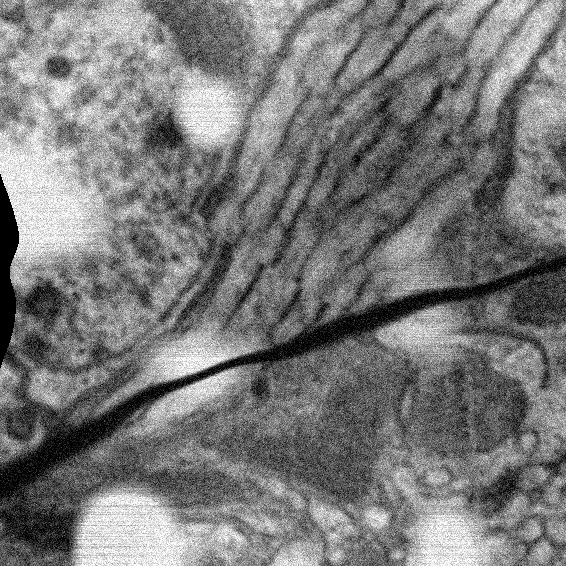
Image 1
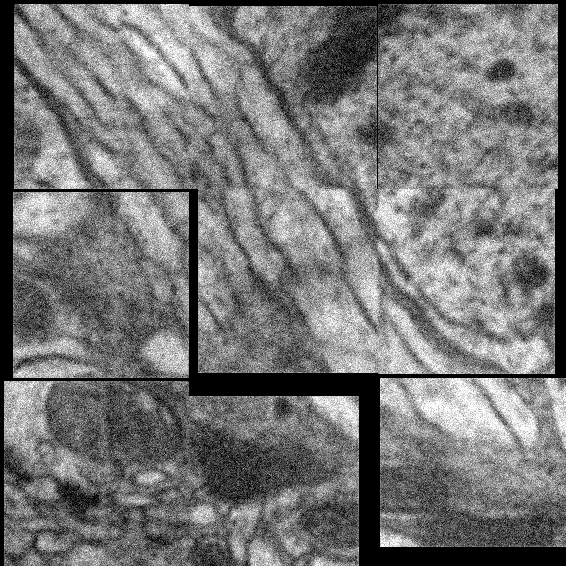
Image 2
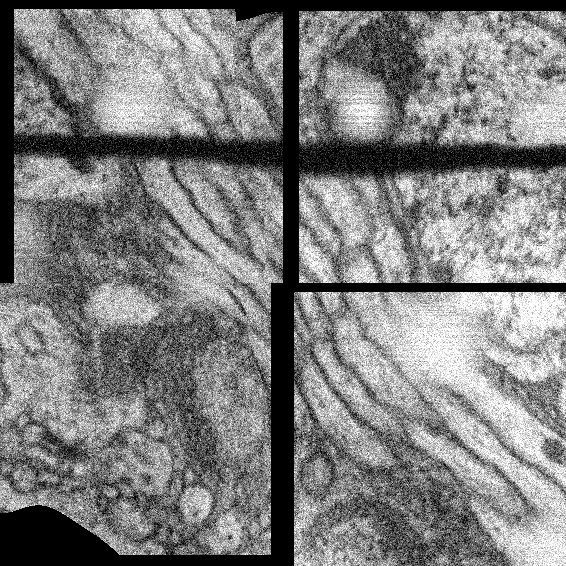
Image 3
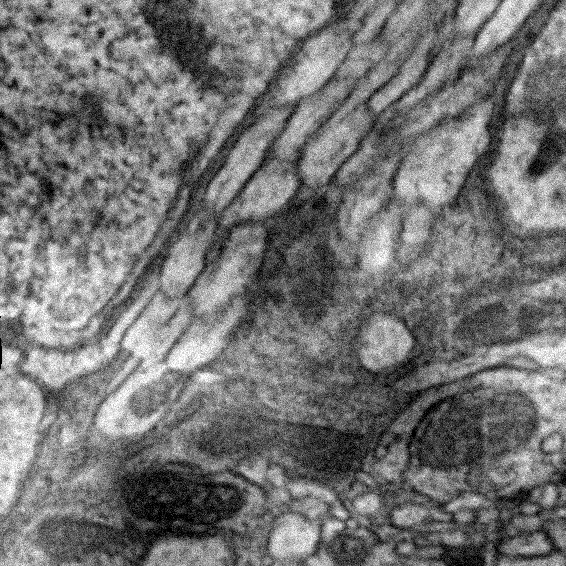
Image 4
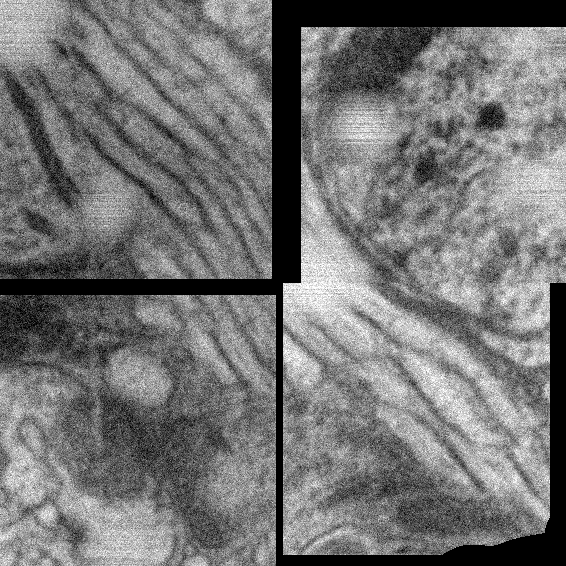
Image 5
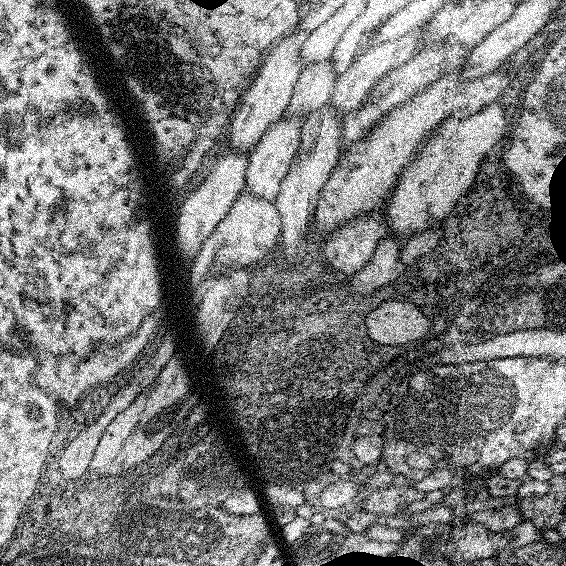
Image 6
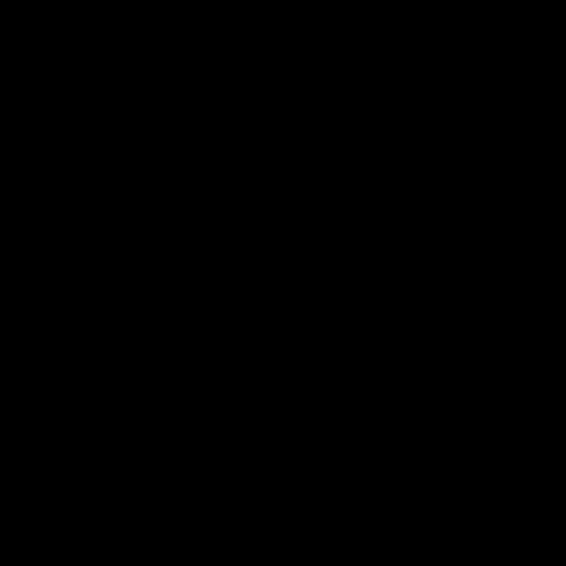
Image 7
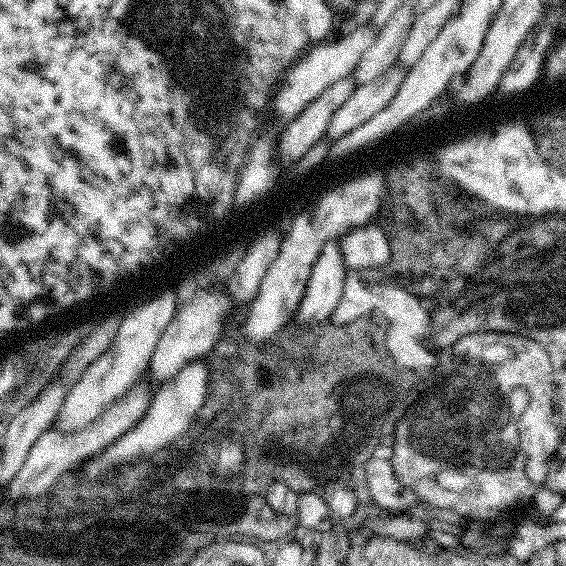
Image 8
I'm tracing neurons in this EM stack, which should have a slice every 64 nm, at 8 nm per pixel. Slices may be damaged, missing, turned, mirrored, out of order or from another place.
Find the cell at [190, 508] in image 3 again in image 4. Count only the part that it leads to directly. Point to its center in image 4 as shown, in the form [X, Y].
[369, 503]

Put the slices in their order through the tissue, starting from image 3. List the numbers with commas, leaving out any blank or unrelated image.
3, 5, 8, 1, 2, 6, 4

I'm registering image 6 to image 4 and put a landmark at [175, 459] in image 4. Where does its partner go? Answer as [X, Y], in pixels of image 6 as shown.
[165, 491]

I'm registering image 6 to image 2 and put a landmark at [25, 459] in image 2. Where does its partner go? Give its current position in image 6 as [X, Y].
[536, 444]

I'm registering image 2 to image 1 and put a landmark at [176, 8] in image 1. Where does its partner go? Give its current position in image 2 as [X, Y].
[364, 39]

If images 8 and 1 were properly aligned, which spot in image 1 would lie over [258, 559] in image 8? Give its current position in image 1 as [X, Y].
[244, 545]

